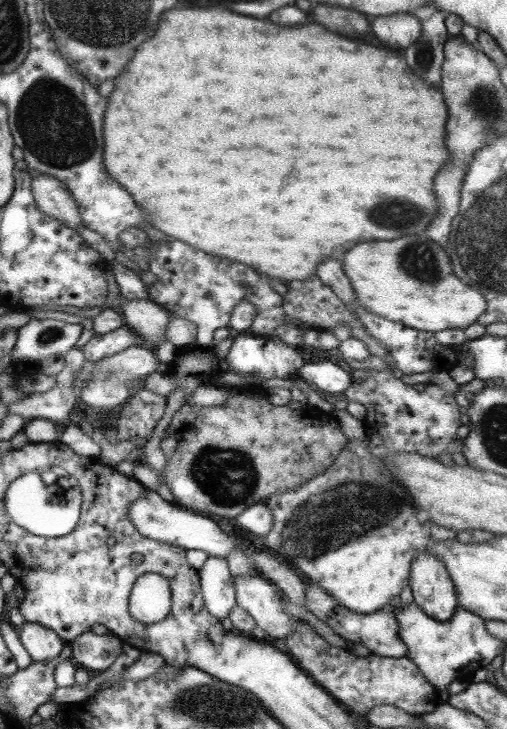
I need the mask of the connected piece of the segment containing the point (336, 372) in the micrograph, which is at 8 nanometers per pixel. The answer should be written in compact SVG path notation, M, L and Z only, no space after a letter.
M315 358L306 359L303 366L299 367L297 378L321 395L335 396L349 388L353 380L350 373L341 369L336 363Z

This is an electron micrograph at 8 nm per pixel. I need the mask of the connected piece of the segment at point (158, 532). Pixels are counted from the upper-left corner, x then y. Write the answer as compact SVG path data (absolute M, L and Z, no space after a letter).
M144 488L144 494L130 503L128 507L128 518L135 530L148 539L171 544L179 549L201 550L207 557L218 557L225 559L235 548L237 540L223 533L221 529L208 517L200 516L199 513L184 510L173 502L162 500L155 491Z

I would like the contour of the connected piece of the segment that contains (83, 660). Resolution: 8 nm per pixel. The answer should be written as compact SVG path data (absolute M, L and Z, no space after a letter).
M83 632L69 641L71 660L82 669L102 671L119 656L122 642L113 634Z

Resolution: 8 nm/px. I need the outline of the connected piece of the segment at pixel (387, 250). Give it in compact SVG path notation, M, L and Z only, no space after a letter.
M425 232L355 244L343 254L343 272L363 308L415 330L434 333L445 328L464 329L485 312L485 298L453 276L445 249L431 241Z

